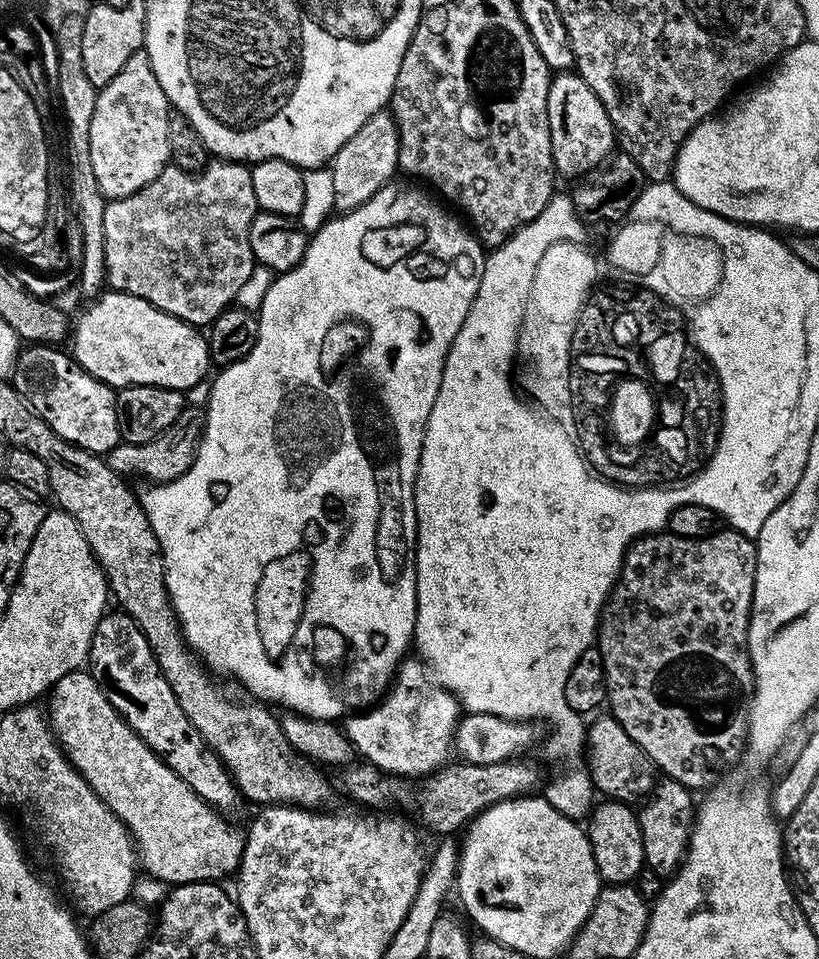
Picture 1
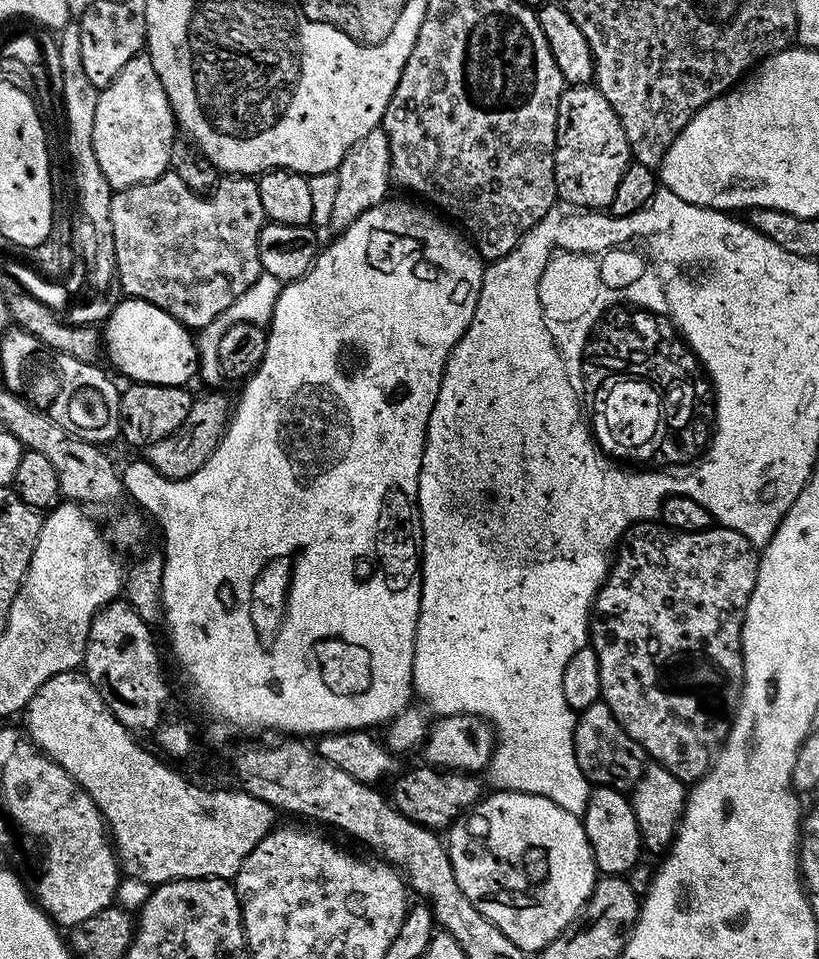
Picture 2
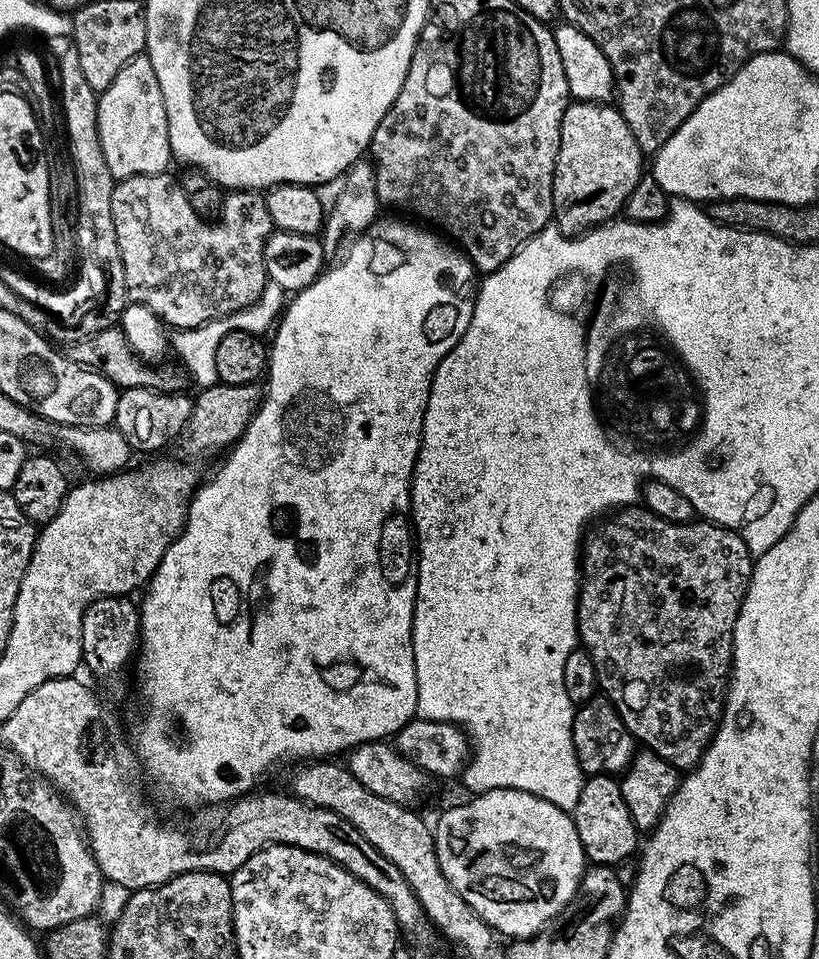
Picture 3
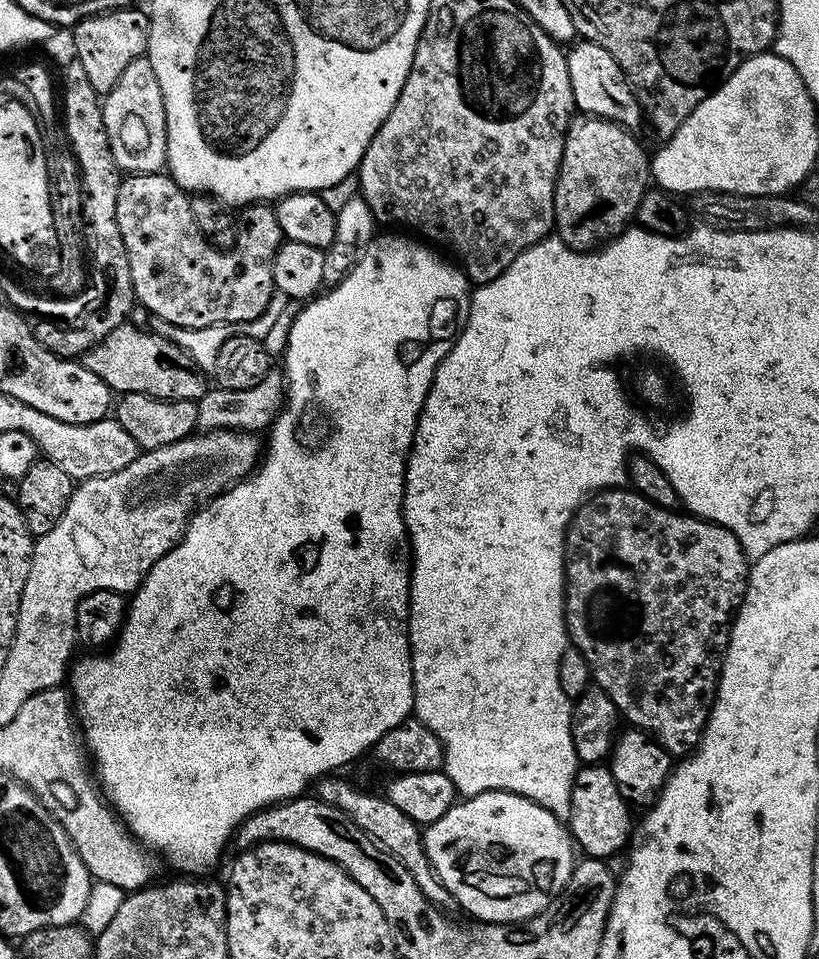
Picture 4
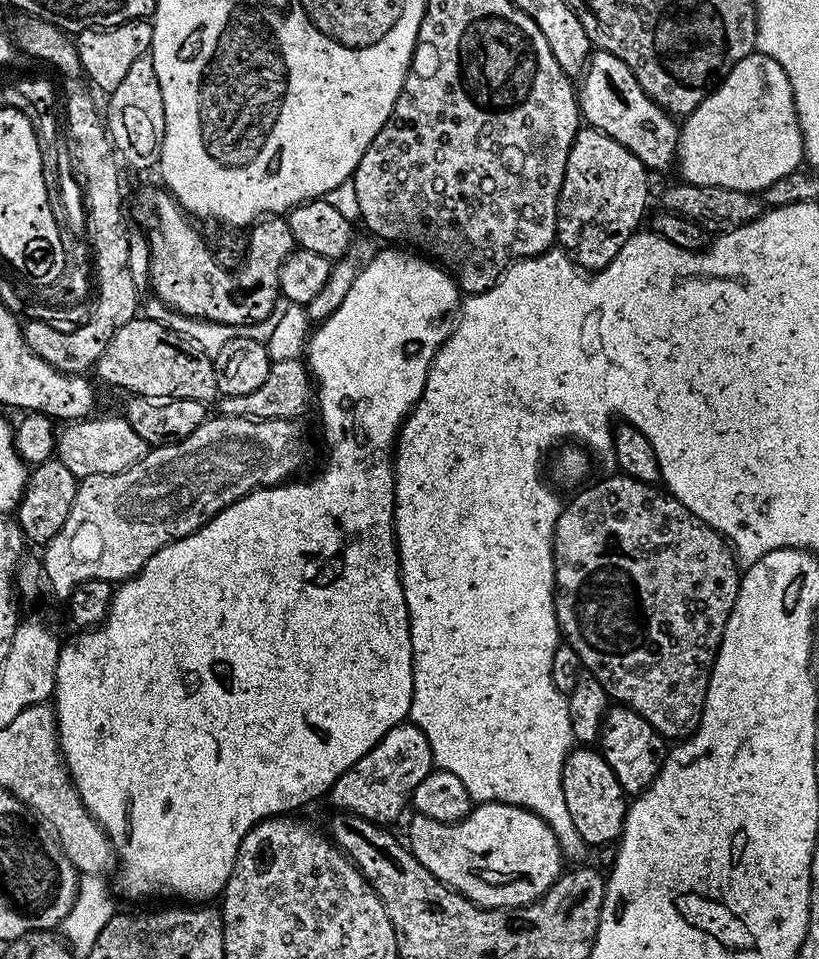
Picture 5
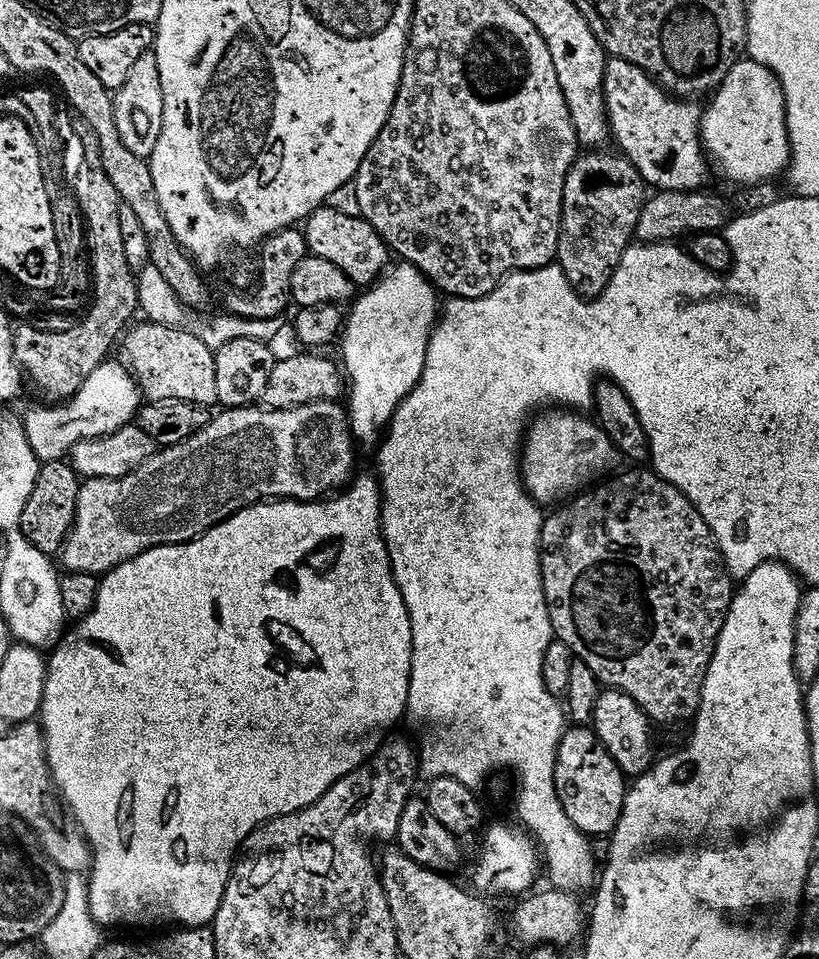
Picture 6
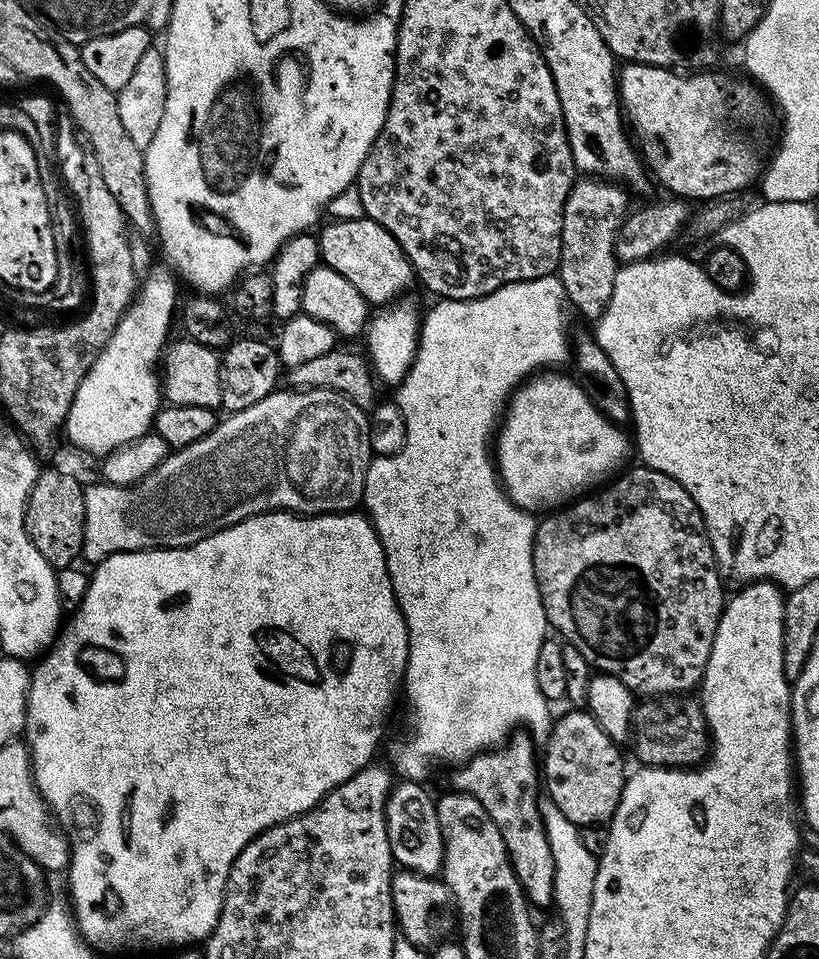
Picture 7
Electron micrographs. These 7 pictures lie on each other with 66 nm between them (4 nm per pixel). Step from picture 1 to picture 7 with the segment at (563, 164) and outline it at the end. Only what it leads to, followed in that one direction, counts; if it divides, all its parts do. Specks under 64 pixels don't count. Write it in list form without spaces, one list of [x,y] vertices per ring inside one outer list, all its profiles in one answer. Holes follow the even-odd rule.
[[[580,178],[573,183],[566,198],[562,214],[558,275],[567,303],[571,307],[573,304],[577,314],[585,316],[589,322],[599,320],[606,306],[610,306],[618,267],[616,231],[630,211],[628,196],[623,190],[619,183],[604,178]]]

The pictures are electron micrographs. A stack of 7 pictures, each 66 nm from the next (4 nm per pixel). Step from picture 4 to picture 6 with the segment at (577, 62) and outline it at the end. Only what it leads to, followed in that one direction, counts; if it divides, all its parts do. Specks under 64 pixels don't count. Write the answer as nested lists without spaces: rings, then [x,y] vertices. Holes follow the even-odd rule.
[[[612,58],[604,66],[604,109],[608,112],[608,127],[614,144],[616,140],[615,147],[635,166],[645,185],[662,192],[691,192],[703,189],[707,185],[704,183],[708,180],[710,164],[706,159],[704,145],[700,143],[701,105],[696,105],[691,99],[677,98],[671,92],[665,92],[638,66],[619,58]]]

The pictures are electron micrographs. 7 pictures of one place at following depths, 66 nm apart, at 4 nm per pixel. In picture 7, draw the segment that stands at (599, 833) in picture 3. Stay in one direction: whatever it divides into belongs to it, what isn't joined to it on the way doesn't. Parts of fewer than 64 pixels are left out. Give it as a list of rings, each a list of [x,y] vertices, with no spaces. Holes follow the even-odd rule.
[[[568,710],[564,717],[557,719],[552,725],[552,731],[548,733],[546,747],[542,752],[542,780],[546,785],[546,796],[551,804],[558,806],[570,822],[578,826],[604,826],[612,819],[614,810],[620,801],[620,795],[624,789],[626,771],[624,772],[624,760],[620,757],[621,749],[594,722],[594,718],[586,710]]]

